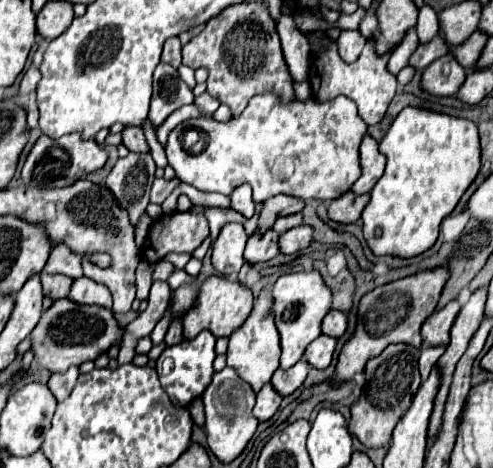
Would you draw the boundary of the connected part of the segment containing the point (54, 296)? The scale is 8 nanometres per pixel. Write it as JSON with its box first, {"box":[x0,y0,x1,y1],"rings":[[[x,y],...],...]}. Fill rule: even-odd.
{"box":[40,274,72,300],"rings":[[[40,274],[40,282],[42,282],[42,292],[46,298],[50,300],[58,300],[58,298],[66,298],[72,286],[72,280],[62,276],[62,274]]]}

